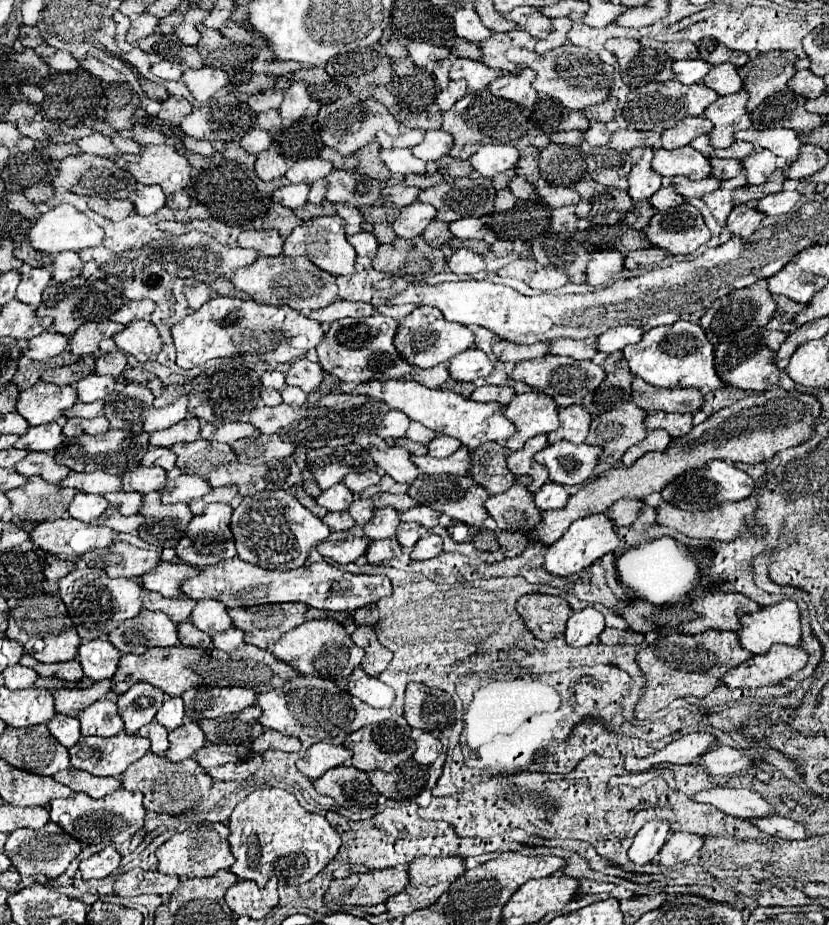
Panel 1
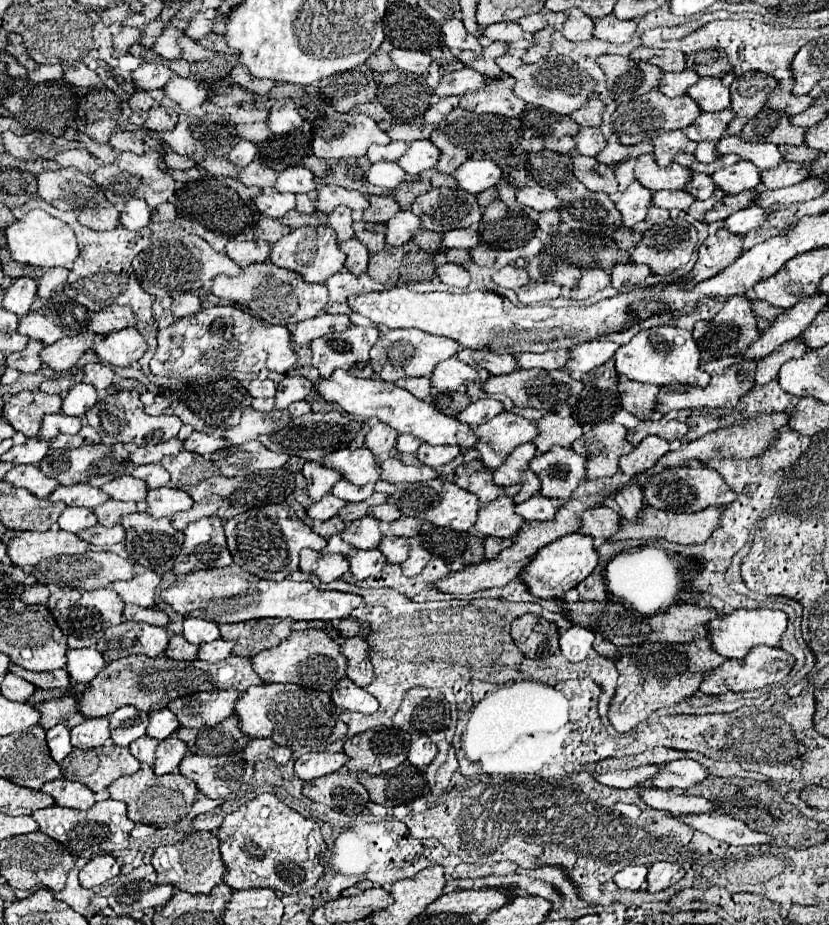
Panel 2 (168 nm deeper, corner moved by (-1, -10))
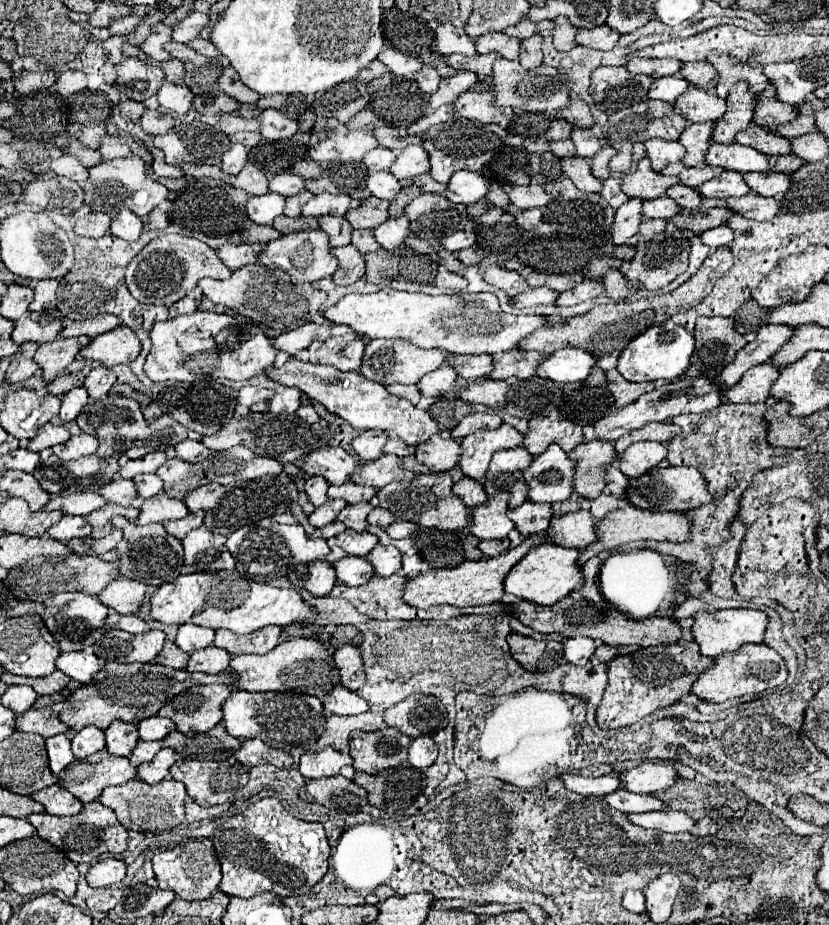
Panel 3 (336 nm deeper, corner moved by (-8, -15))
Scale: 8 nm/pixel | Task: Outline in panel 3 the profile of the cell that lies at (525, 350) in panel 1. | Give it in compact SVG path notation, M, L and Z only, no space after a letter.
M447 355L447 361L449 359L455 359L453 367L467 381L487 379L487 375L493 371L491 355Z

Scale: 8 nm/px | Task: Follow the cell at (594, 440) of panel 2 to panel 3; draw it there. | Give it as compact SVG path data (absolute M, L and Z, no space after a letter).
M607 439L583 441L569 455L579 461L575 475L575 493L595 499L605 487L607 465L619 461L613 443Z

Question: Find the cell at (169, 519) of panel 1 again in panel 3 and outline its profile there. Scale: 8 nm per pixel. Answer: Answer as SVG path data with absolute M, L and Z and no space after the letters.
M117 517L113 521L113 525L123 529L123 533L125 533L121 543L115 549L121 559L121 565L119 565L121 575L125 575L127 579L145 581L147 585L153 585L153 587L175 581L175 577L181 573L181 567L183 567L183 543L179 539L169 535L165 531L165 527L159 523L141 527L141 525L131 523L125 517Z

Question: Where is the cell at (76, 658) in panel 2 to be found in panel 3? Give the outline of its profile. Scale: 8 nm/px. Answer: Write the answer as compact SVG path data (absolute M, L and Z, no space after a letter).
M75 651L75 653L61 653L57 659L57 669L67 673L71 679L89 685L101 667L95 653Z

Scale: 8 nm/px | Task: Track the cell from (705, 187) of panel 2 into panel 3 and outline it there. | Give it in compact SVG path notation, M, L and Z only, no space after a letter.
M683 183L671 187L671 191L669 191L667 195L669 195L671 199L675 199L681 207L687 207L687 209L695 209L695 207L699 207L701 201L703 201L703 197L699 197L701 193L699 193L697 189L687 187L687 185L683 185Z

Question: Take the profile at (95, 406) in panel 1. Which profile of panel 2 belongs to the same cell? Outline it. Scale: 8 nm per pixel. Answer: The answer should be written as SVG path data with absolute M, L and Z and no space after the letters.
M50 414L50 416L42 418L38 438L52 440L52 438L56 438L56 434L78 434L80 428L82 428L82 424L78 418L64 416L64 414Z

